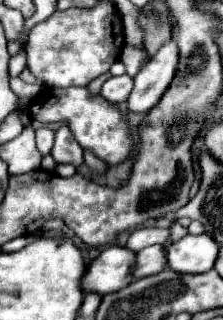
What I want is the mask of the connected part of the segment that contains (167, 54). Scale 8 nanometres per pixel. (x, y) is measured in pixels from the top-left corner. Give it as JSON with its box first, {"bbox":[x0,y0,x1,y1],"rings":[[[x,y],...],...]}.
{"bbox":[128,42,178,112],"rings":[[[166,42],[150,62],[134,76],[134,90],[128,98],[130,112],[146,112],[156,106],[156,102],[170,86],[178,70],[178,46],[176,42]]]}

